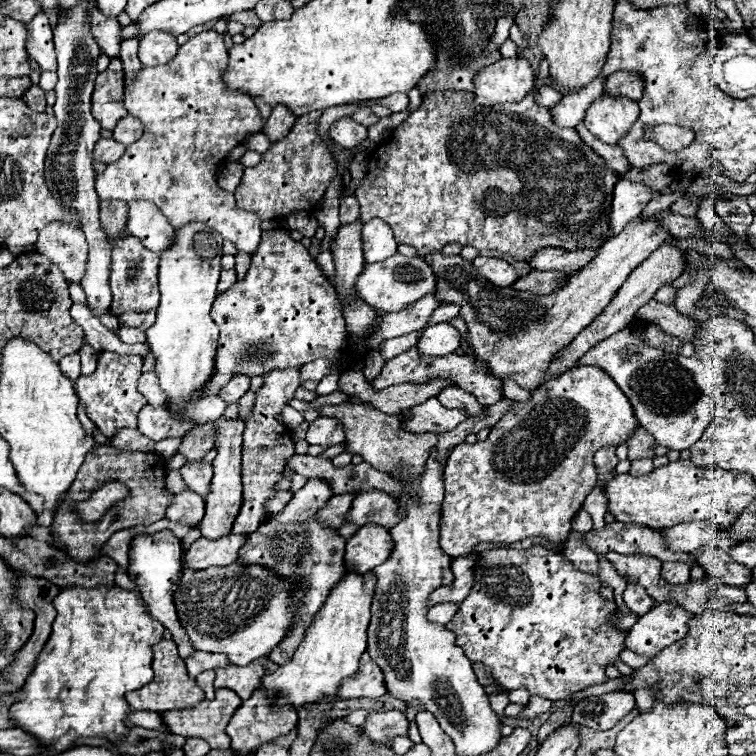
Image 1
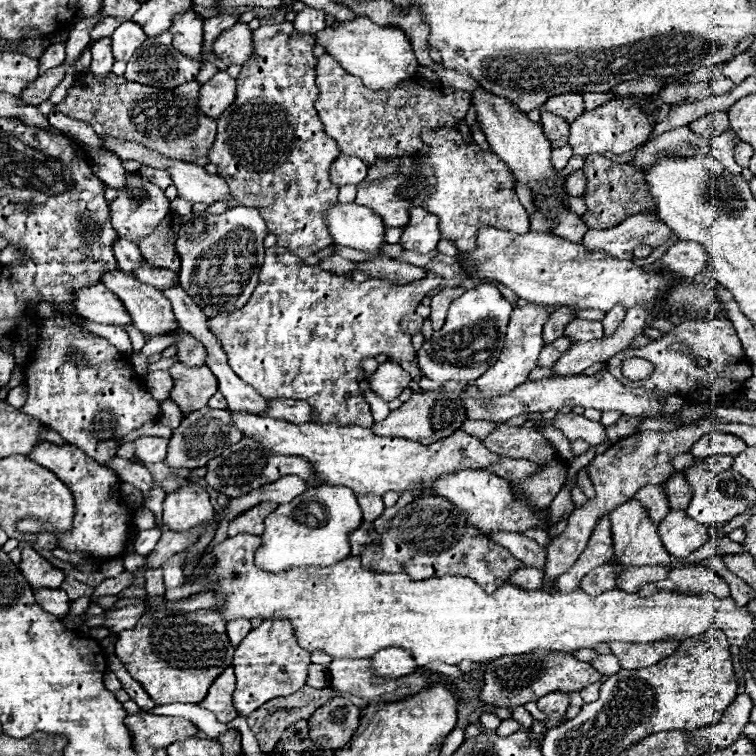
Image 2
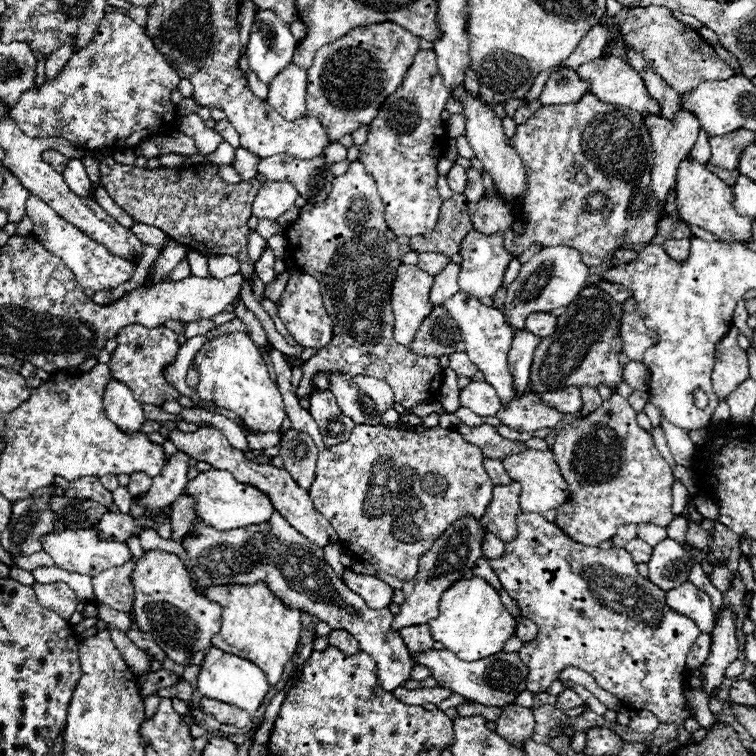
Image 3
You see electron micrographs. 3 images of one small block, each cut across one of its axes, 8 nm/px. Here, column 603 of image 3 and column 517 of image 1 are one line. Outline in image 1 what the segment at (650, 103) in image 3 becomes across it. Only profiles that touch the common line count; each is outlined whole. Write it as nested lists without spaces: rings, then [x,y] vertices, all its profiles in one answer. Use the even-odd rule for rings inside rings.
[[[524,58],[498,60],[474,76],[474,104],[496,106],[520,102],[534,86],[536,72]]]

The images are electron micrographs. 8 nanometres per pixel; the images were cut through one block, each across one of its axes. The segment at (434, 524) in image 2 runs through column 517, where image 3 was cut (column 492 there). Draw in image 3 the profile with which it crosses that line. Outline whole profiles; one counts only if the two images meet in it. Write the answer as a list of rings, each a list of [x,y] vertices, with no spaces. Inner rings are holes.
[[[530,512],[518,514],[518,534],[512,542],[504,544],[504,556],[486,558],[496,576],[500,578],[502,590],[516,600],[524,618],[538,624],[540,632],[534,640],[526,642],[518,652],[520,660],[528,668],[526,688],[534,694],[546,692],[558,674],[568,668],[580,668],[588,672],[600,688],[624,702],[628,710],[650,710],[660,722],[678,726],[678,744],[692,744],[692,734],[684,730],[684,720],[690,712],[684,710],[684,682],[690,674],[686,658],[690,646],[698,638],[700,630],[688,616],[674,614],[666,606],[664,590],[638,574],[636,564],[624,548],[590,548],[570,540],[554,522],[548,522],[542,514]]]

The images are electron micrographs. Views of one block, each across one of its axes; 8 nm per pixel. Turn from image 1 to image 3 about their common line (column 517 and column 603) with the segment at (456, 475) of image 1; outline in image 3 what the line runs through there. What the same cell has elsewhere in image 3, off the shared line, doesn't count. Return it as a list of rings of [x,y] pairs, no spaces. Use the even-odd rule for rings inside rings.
[[[614,392],[612,398],[604,400],[598,412],[586,418],[580,418],[568,424],[564,430],[560,430],[552,446],[552,454],[570,488],[570,500],[566,500],[566,504],[560,504],[560,508],[556,510],[556,526],[574,542],[580,542],[586,546],[598,546],[600,542],[610,540],[616,534],[618,526],[622,524],[650,522],[650,524],[666,528],[674,520],[672,468],[656,450],[652,436],[638,426],[636,412],[632,410],[632,406],[628,404],[624,396]]]

